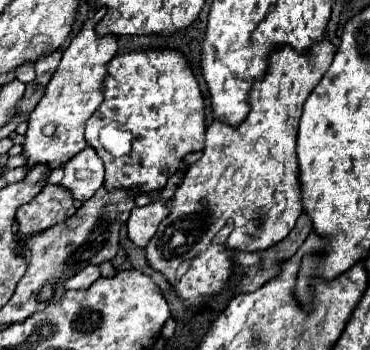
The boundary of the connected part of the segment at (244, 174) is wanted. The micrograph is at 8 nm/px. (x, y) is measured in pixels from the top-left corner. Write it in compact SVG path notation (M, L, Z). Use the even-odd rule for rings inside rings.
M329 38L325 42L315 44L307 54L299 54L289 46L283 46L281 50L271 54L269 70L265 78L253 84L249 96L251 112L237 130L217 120L213 120L213 124L207 127L205 121L203 148L197 150L203 151L203 156L185 174L181 186L175 192L175 198L169 204L171 214L167 216L165 222L161 222L161 228L157 228L157 234L145 246L147 264L169 280L175 294L181 298L181 302L187 308L205 306L229 286L227 282L233 274L235 250L245 250L245 252L267 250L277 242L281 242L293 230L297 218L303 212L301 198L299 198L301 196L299 164L295 156L297 126L307 96L319 84L331 60L333 60L333 44L329 42ZM181 262L189 262L189 270L181 278L175 278Z

